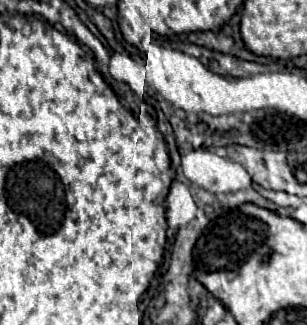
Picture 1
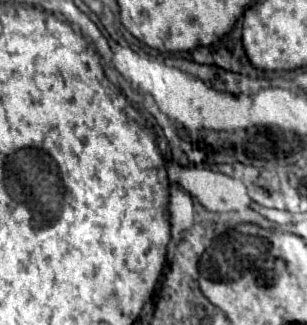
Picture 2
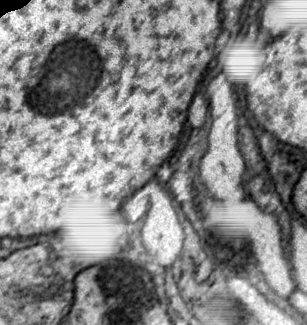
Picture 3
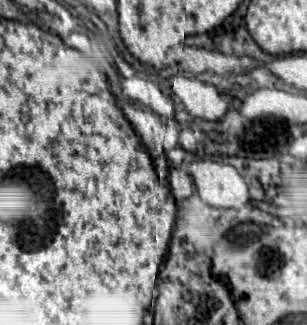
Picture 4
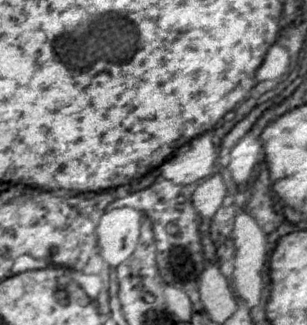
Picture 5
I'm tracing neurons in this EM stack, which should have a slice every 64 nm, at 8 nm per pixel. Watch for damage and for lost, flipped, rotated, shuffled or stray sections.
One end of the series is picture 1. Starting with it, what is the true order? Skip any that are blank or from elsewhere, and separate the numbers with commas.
1, 2, 3, 4, 5

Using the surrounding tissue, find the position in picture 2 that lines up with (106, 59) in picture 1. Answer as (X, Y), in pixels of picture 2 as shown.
(105, 45)

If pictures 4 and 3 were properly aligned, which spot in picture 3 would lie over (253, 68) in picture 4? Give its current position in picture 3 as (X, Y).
(275, 199)

